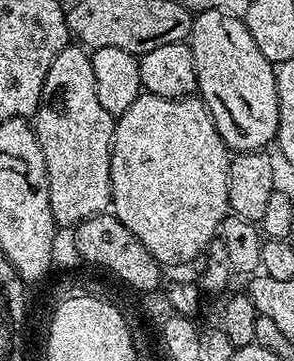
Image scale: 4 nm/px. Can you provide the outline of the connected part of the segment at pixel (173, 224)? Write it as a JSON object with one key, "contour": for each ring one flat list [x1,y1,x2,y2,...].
{"contour":[[143,91,139,93,136,103,132,103,132,107,128,107,128,111,120,114,114,122,114,142,110,148,110,203,112,212,120,219,120,223,124,223,124,227,128,227,128,231,132,231,132,235,136,235,136,239,140,239,140,243,144,243,144,247,156,258,159,266,189,266,190,261,195,259,196,255,205,253,211,241,217,238,218,228,222,226,222,220,230,213,228,171,231,160,231,150,227,149,224,139,220,139,220,131,216,131,216,123,212,123,212,115,201,97,195,95,168,99]]}

